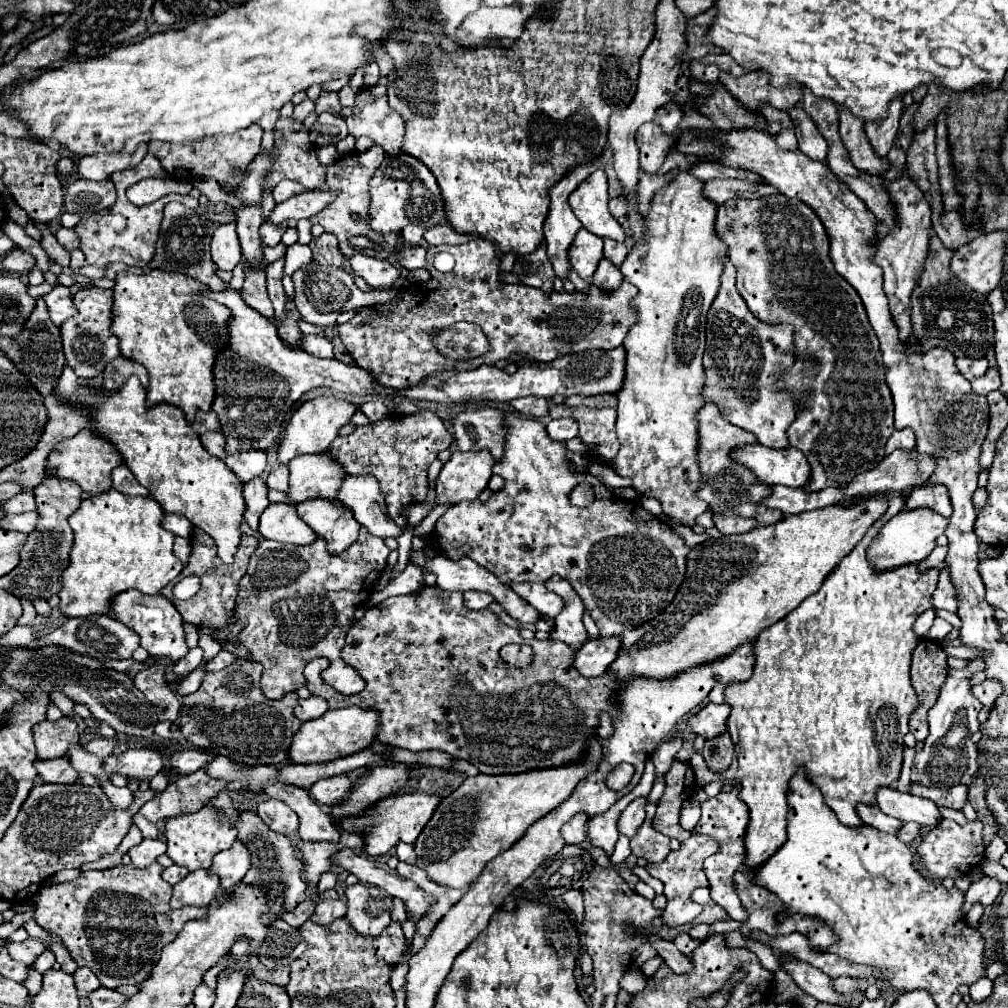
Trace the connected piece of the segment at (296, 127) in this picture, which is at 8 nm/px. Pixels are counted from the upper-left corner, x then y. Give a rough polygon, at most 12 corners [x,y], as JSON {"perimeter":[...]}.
{"perimeter":[[294,119],[274,125],[274,165],[262,187],[282,179],[322,185],[324,167],[308,131]]}

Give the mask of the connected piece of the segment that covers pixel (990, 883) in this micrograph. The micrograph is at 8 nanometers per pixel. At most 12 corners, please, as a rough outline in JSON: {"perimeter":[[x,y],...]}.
{"perimeter":[[992,877],[972,883],[966,891],[964,913],[972,903],[992,905],[1002,891],[1002,883]]}

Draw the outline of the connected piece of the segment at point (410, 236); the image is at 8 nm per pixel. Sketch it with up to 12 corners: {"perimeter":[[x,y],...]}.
{"perimeter":[[406,225],[400,237],[410,245],[428,247],[422,239],[424,227]]}

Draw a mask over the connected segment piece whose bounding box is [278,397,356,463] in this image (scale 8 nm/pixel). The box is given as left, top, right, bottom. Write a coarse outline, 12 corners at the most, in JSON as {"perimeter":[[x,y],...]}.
{"perimeter":[[326,397],[302,403],[278,461],[326,453],[356,407]]}

